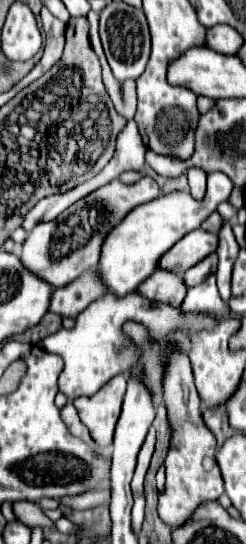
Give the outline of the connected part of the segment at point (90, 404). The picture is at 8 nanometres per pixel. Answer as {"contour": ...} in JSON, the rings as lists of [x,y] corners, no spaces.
{"contour":[[[117,374],[93,396],[73,400],[81,422],[89,428],[89,434],[99,448],[109,448],[113,442],[113,432],[121,414],[125,386],[127,378],[123,374]]]}

